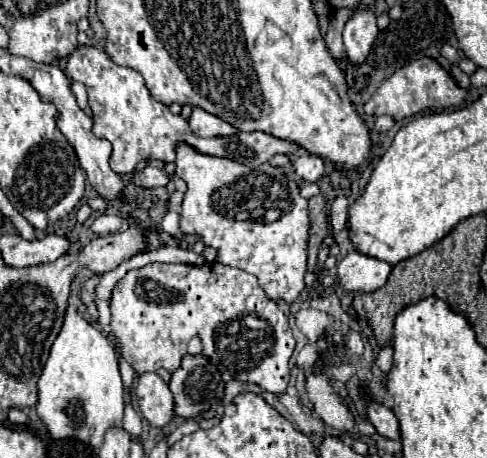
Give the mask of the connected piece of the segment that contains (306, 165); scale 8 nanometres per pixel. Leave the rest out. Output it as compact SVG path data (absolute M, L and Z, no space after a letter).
M302 154L294 160L294 172L304 180L304 182L318 182L324 174L324 160L320 156L312 154Z

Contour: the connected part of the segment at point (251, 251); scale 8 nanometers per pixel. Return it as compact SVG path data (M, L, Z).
M178 142L178 144L176 144L176 176L180 176L180 178L188 184L188 190L186 190L184 202L182 202L182 210L180 210L180 228L182 228L182 232L186 232L186 234L196 232L196 234L200 234L200 238L202 238L208 246L216 248L216 250L218 250L216 262L226 264L226 266L232 266L232 268L240 268L240 270L246 270L246 272L254 274L254 276L258 278L258 284L260 284L260 286L264 288L264 292L268 294L268 298L272 298L272 300L282 298L282 300L286 300L288 304L294 302L294 300L300 296L300 292L306 288L306 284L304 284L306 256L308 256L308 254L306 254L306 244L308 244L308 228L310 228L310 220L308 220L308 200L300 196L298 184L296 184L294 180L290 180L288 176L280 174L280 170L274 168L274 166L270 166L268 162L262 164L262 166L258 166L258 168L250 168L250 166L244 166L244 164L240 164L240 162L236 162L236 160L216 158L216 156L210 156L210 154L200 154L196 148L188 146L186 142Z

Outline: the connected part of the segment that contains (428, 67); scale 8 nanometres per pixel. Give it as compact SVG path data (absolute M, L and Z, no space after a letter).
M418 58L406 66L402 66L400 70L396 70L388 80L384 80L380 84L380 88L374 92L374 96L364 104L364 112L368 116L382 116L382 114L390 114L396 120L414 116L426 108L430 110L454 110L458 108L464 98L466 98L468 90L460 88L454 78L432 58Z

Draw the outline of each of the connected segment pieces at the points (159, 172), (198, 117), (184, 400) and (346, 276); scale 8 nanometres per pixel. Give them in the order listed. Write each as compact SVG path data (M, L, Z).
M146 166L144 170L134 174L134 184L142 186L142 188L158 188L158 186L168 186L170 184L170 176L164 172L164 168L156 168L156 166Z
M194 108L194 110L192 110L190 130L192 130L196 136L202 136L202 138L230 136L230 134L236 134L236 132L238 132L232 124L228 124L228 122L224 122L224 120L212 116L212 114L208 114L208 112L202 110L202 108Z
M184 354L178 370L172 372L176 416L198 418L224 396L224 380L218 368L204 354Z
M352 252L338 262L338 282L348 292L374 292L386 284L392 266L364 256L360 252Z

